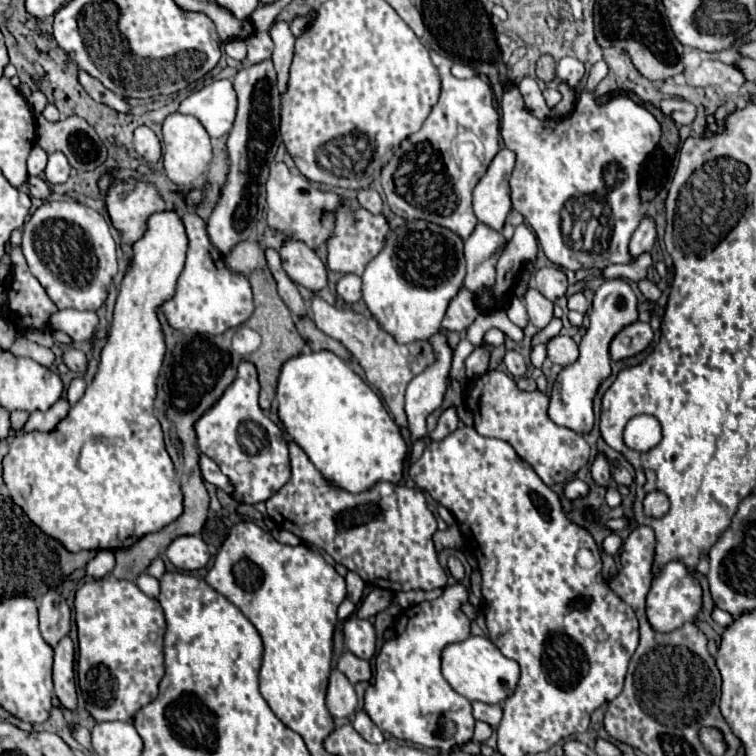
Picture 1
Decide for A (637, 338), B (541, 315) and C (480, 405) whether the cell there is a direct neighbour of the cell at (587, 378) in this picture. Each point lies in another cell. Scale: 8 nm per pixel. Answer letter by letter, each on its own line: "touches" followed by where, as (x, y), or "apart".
A: touches (615, 337)
B: apart
C: touches (560, 425)

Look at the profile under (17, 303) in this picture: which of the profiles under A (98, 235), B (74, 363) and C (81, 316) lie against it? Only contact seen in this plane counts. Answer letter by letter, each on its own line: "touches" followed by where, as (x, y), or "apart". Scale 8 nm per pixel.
A: touches (37, 279)
B: apart
C: touches (49, 317)

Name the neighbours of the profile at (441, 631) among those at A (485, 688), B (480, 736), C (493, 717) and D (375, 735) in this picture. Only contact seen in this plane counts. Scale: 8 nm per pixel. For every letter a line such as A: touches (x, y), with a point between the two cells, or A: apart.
A: touches (443, 674)
B: touches (473, 729)
C: touches (471, 712)
D: touches (373, 721)

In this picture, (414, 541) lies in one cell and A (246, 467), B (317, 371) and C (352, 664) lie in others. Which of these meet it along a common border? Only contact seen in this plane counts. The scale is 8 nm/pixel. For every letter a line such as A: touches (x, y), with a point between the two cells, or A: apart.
A: touches (289, 476)
B: touches (329, 480)
C: apart

